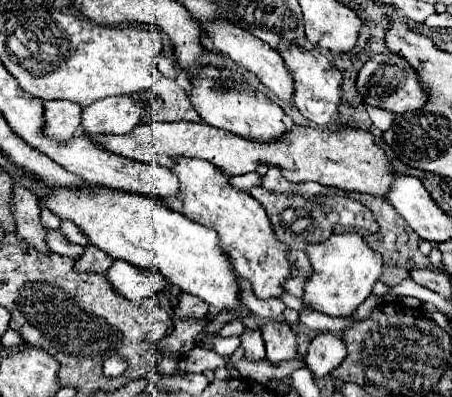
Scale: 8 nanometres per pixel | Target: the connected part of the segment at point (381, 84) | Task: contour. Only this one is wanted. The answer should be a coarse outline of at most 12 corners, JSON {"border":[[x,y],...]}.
{"border":[[396,53],[372,55],[356,87],[366,105],[398,115],[428,99]]}

